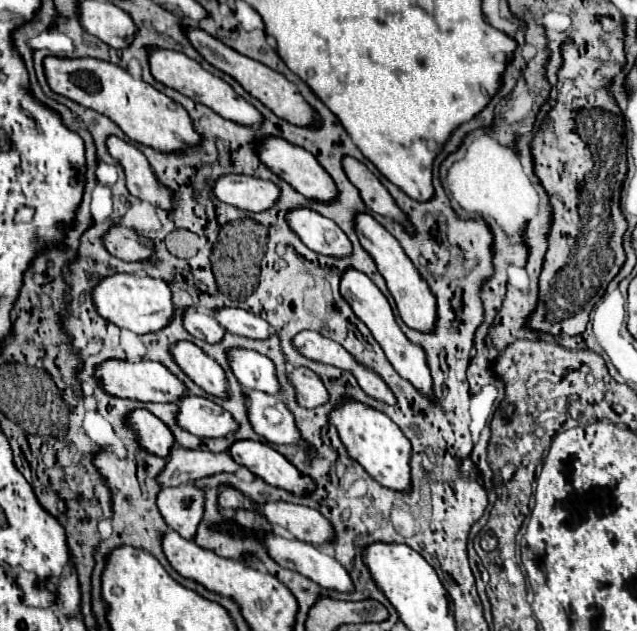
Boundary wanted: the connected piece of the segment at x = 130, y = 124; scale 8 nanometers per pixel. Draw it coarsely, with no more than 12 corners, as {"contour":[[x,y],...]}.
{"contour":[[49,55],[51,91],[159,151],[199,143],[187,111],[119,65]]}

